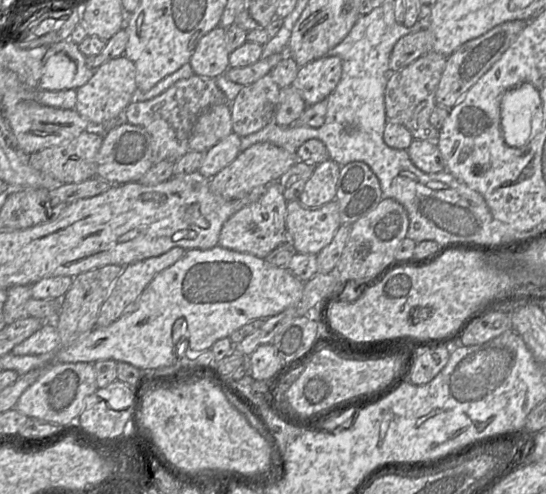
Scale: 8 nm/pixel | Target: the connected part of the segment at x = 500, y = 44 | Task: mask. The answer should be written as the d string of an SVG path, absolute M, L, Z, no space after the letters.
M511 20L496 25L483 35L462 44L447 57L440 82L436 90L436 105L448 109L454 107L466 92L496 63L517 39L529 20Z

